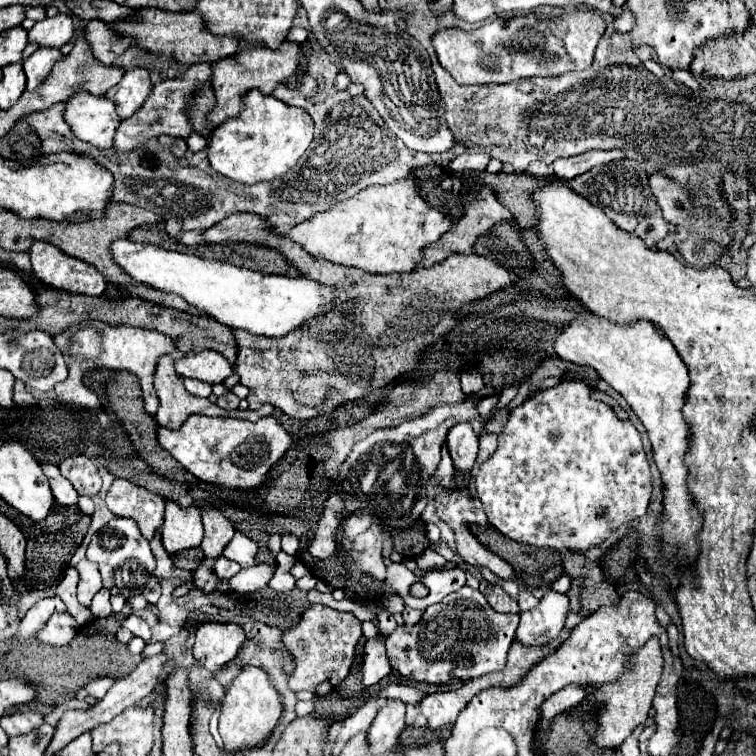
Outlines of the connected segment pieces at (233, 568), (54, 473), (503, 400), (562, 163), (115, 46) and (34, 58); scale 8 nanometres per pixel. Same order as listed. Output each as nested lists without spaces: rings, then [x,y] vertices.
[[[217,557],[217,561],[213,563],[213,573],[219,577],[227,577],[227,579],[231,579],[239,569],[241,567],[235,561],[229,561],[225,557]]]
[[[43,465],[43,473],[47,475],[49,483],[51,483],[51,491],[53,491],[53,497],[57,499],[59,505],[63,507],[73,507],[77,505],[77,491],[73,489],[73,485],[61,475],[59,467],[55,465]]]
[[[511,385],[511,387],[505,387],[505,389],[499,393],[499,403],[497,403],[497,407],[495,407],[495,413],[497,413],[499,409],[503,409],[503,407],[517,395],[517,389],[519,389],[519,385]]]
[[[611,149],[611,151],[589,151],[583,155],[575,155],[575,157],[567,157],[567,159],[557,159],[553,163],[553,173],[565,181],[575,179],[577,175],[593,169],[595,165],[601,163],[609,163],[613,159],[623,159],[625,151],[623,149]]]
[[[87,21],[83,31],[93,57],[103,65],[111,65],[115,55],[121,55],[125,49],[131,47],[129,41],[125,41],[125,37],[113,37],[113,33],[109,33],[107,23]]]
[[[37,49],[27,59],[27,63],[23,63],[23,69],[27,71],[27,89],[35,89],[49,75],[59,55],[61,55],[59,49]]]

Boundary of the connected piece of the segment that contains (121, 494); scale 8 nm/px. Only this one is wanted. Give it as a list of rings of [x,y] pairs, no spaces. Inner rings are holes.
[[[115,479],[107,491],[107,507],[117,517],[131,517],[137,521],[141,535],[151,541],[163,523],[165,499],[133,485],[125,479]]]

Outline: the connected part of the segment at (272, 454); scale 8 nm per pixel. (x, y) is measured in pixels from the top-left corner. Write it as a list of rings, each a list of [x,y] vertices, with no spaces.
[[[193,415],[179,431],[159,427],[157,439],[161,447],[171,453],[173,459],[179,461],[197,479],[247,493],[263,485],[271,467],[283,457],[283,453],[291,445],[291,435],[273,417],[251,423],[241,419]]]

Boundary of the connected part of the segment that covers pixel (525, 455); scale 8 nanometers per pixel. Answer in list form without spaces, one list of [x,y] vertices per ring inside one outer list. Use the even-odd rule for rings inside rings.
[[[561,381],[555,387],[543,389],[537,395],[529,397],[523,405],[515,407],[511,411],[511,417],[509,417],[505,429],[499,433],[497,451],[487,461],[483,461],[479,465],[479,475],[475,479],[475,485],[477,485],[479,499],[483,503],[483,509],[487,513],[487,521],[497,531],[501,531],[505,537],[509,537],[517,543],[525,543],[525,545],[551,547],[551,549],[559,549],[559,551],[581,551],[581,553],[603,545],[621,525],[627,525],[629,521],[641,517],[647,511],[649,497],[651,497],[651,473],[649,473],[647,457],[643,453],[639,431],[631,425],[631,421],[617,419],[617,415],[613,413],[611,407],[607,407],[601,401],[591,399],[591,391],[583,381]]]

